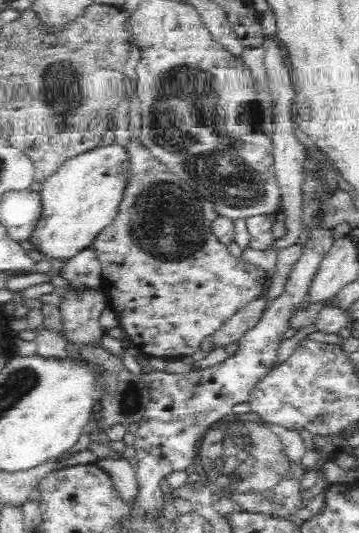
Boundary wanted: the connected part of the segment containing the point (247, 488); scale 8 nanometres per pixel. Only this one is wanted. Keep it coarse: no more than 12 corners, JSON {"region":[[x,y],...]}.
{"region":[[210,425],[197,458],[215,495],[279,517],[306,507],[298,431]]}

